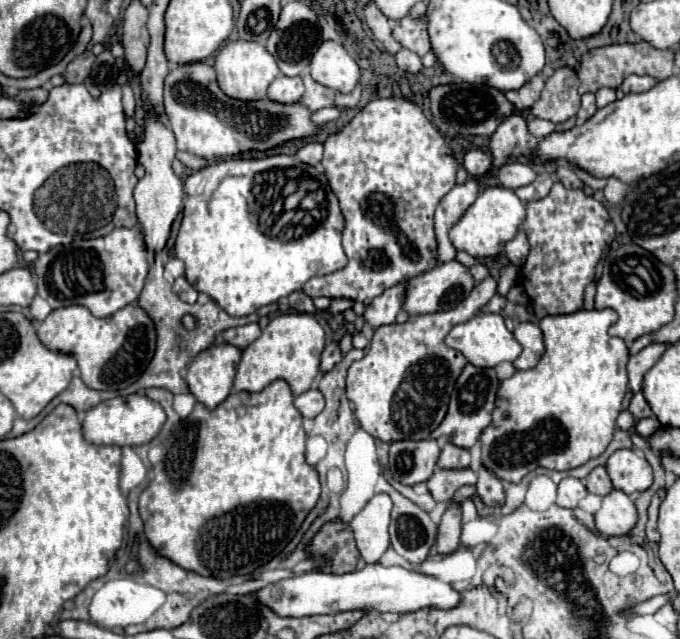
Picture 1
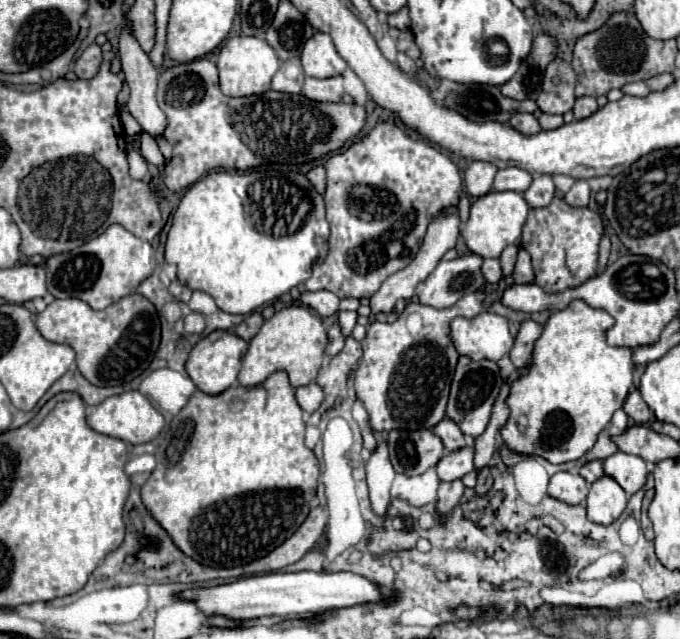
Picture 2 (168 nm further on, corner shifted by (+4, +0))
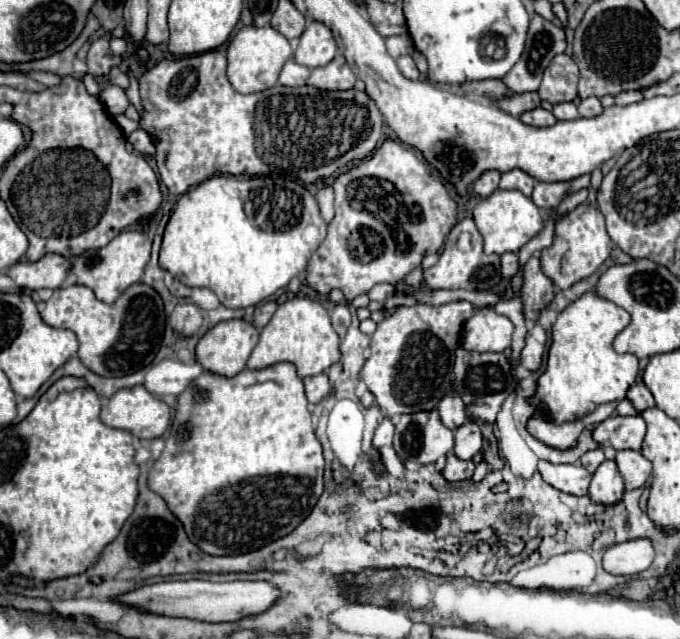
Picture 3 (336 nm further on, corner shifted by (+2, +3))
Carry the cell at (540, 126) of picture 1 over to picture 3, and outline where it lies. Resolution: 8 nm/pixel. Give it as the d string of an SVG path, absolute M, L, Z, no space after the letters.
M557 103L553 107L553 113L557 119L577 119L579 117L575 103Z

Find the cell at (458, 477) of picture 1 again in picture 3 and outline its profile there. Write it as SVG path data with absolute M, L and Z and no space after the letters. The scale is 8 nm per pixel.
M469 419L461 427L455 429L455 449L453 453L459 459L473 459L473 455L481 451L481 429L479 423Z

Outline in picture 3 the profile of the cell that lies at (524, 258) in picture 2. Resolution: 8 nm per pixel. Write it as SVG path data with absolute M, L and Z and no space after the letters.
M533 255L523 267L523 285L521 285L521 303L523 317L527 321L537 321L541 311L555 299L553 281L541 271L539 257Z

